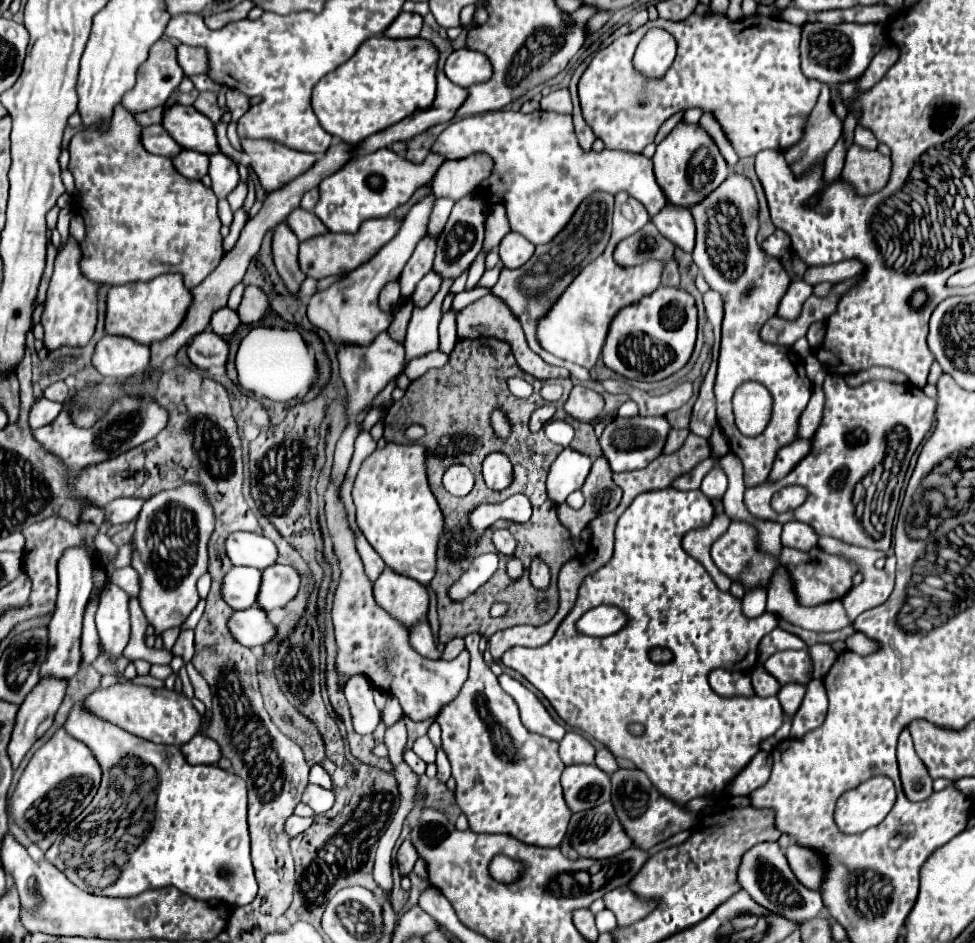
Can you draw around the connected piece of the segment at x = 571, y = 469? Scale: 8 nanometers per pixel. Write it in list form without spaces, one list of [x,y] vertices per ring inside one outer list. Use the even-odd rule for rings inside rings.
[[[565,448],[557,460],[551,464],[549,476],[547,476],[547,494],[555,504],[565,502],[565,498],[573,492],[579,490],[589,474],[591,468],[591,458],[573,450]]]

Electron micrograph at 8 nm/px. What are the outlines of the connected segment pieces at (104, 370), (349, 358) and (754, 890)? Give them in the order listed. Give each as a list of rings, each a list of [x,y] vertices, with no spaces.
[[[103,336],[95,346],[91,362],[101,376],[125,380],[125,376],[147,368],[149,346],[121,336]]]
[[[383,332],[383,336],[377,336],[375,344],[371,344],[369,348],[339,348],[337,358],[339,358],[339,374],[341,374],[341,380],[343,380],[345,390],[347,390],[345,416],[349,420],[353,420],[357,414],[361,414],[363,410],[367,410],[373,404],[375,396],[395,376],[399,376],[403,372],[405,348],[401,344],[397,344],[395,340],[391,340],[387,332]]]
[[[757,844],[757,848],[751,848],[747,856],[743,856],[743,864],[739,868],[739,882],[743,890],[763,908],[769,912],[775,912],[777,916],[783,916],[791,922],[803,924],[815,916],[821,914],[823,904],[821,904],[821,894],[817,890],[805,888],[799,884],[797,876],[787,864],[787,858],[779,844]]]

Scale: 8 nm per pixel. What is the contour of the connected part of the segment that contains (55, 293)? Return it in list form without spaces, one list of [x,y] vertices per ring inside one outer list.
[[[69,238],[67,246],[55,258],[55,272],[53,272],[53,278],[51,278],[51,284],[47,290],[47,302],[45,302],[45,310],[41,316],[41,324],[45,328],[45,340],[43,342],[45,342],[47,352],[53,352],[63,344],[85,346],[95,332],[99,284],[81,276],[79,260],[81,260],[79,244],[73,238]]]

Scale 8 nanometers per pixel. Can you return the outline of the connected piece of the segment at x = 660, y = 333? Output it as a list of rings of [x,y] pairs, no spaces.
[[[659,286],[655,292],[615,314],[603,346],[603,362],[629,380],[657,382],[687,364],[695,346],[695,336],[697,308],[693,296],[683,288]]]

